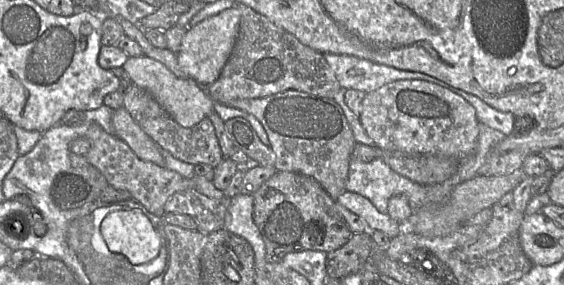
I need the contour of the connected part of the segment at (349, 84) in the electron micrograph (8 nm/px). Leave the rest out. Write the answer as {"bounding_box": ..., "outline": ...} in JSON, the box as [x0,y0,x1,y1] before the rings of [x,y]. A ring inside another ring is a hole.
{"bounding_box":[323,54,425,93],"outline":[[[323,54],[342,88],[369,93],[397,80],[424,80],[425,73],[397,69],[346,54]]]}

